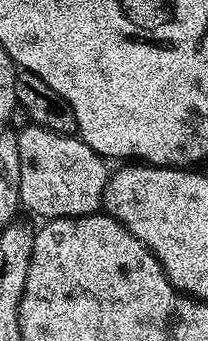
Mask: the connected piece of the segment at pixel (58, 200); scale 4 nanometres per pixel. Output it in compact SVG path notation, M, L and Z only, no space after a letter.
M30 123L29 127L17 132L19 142L19 194L20 207L37 216L45 216L46 221L67 218L68 216L92 216L100 213L105 199L105 187L109 185L111 175L110 165L106 157L91 150L76 135L64 136L37 124Z

